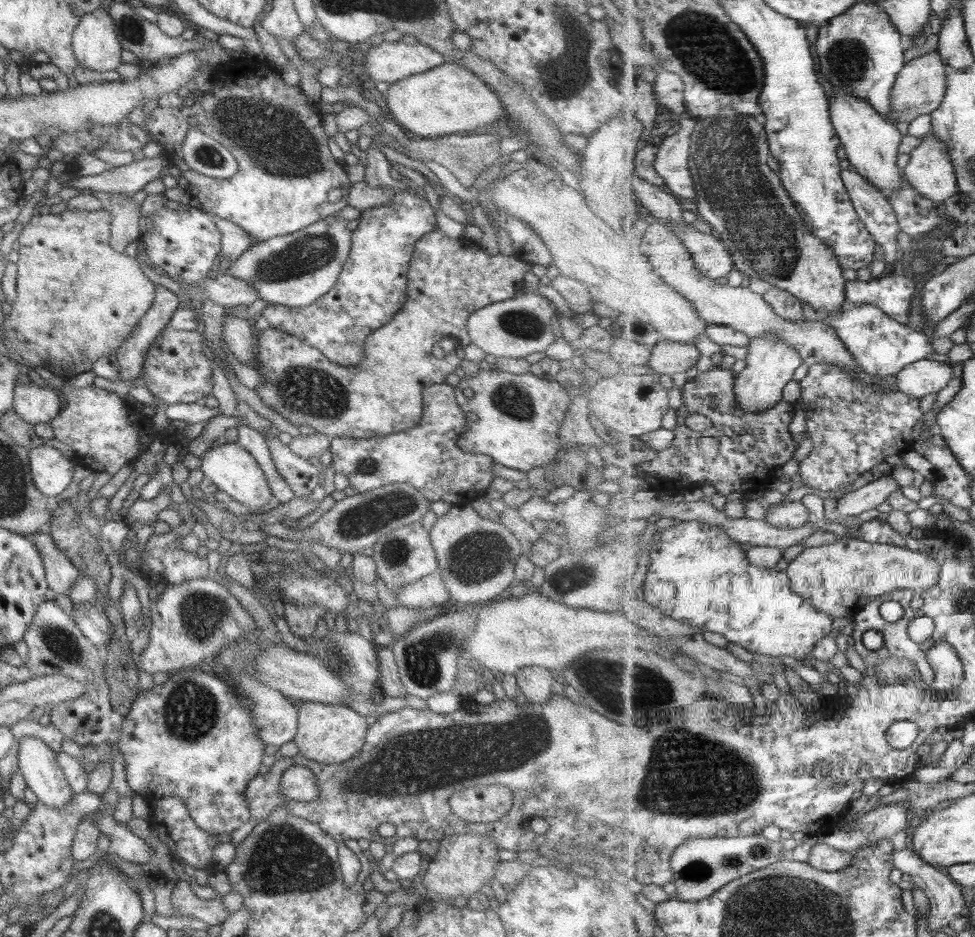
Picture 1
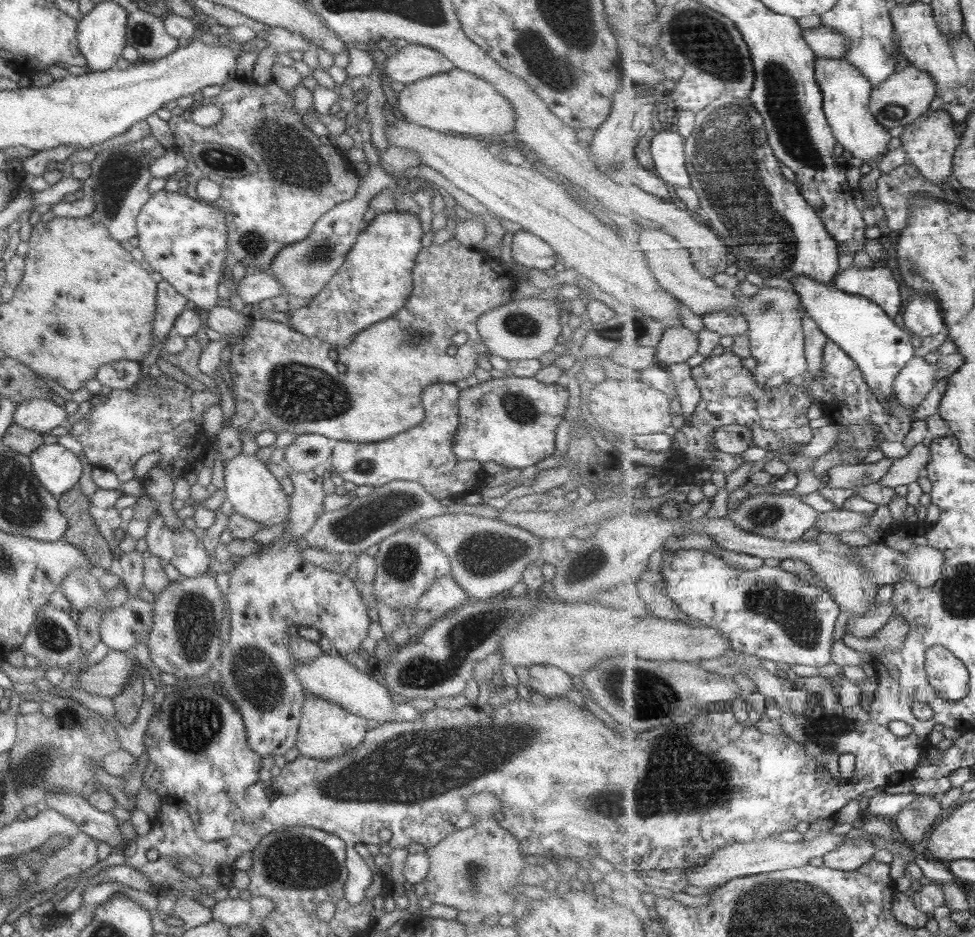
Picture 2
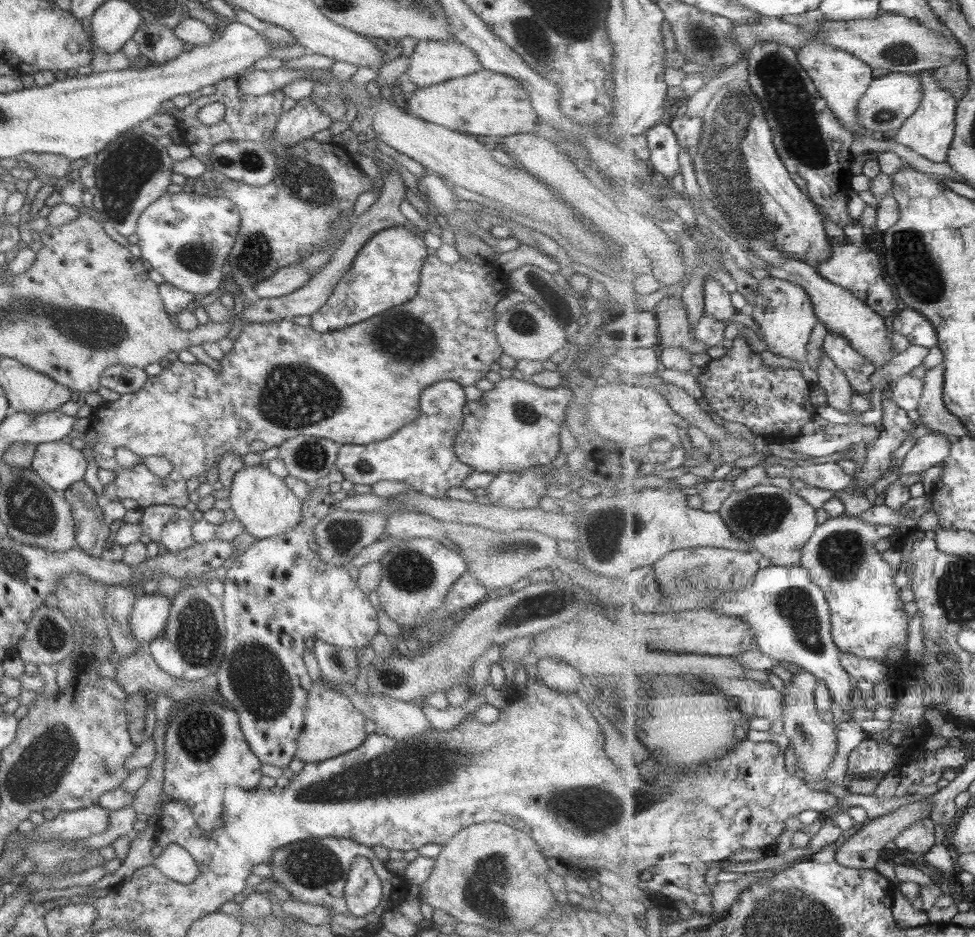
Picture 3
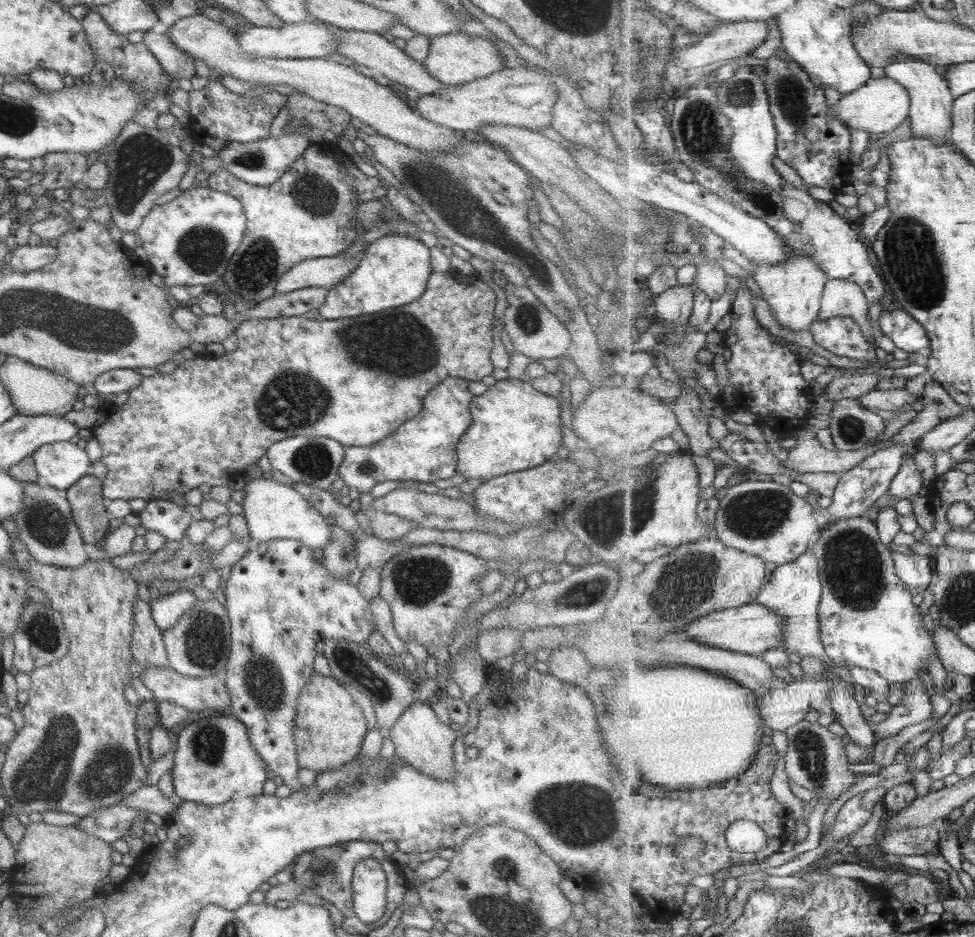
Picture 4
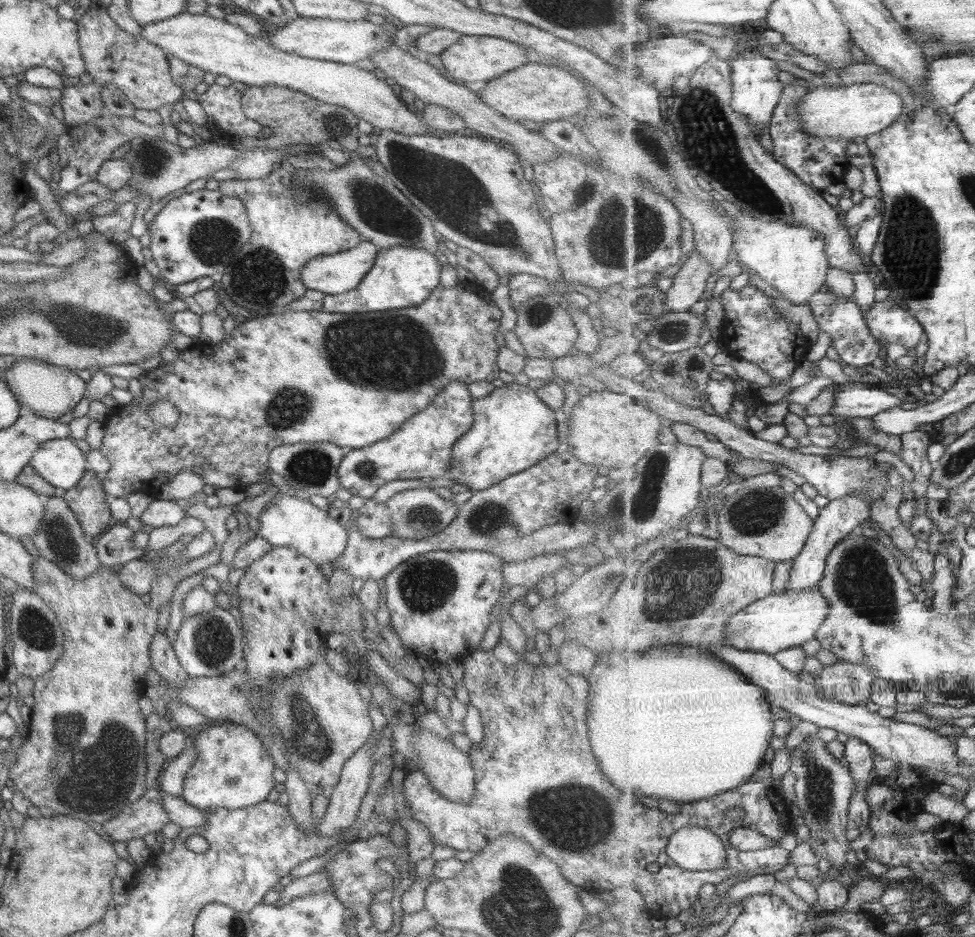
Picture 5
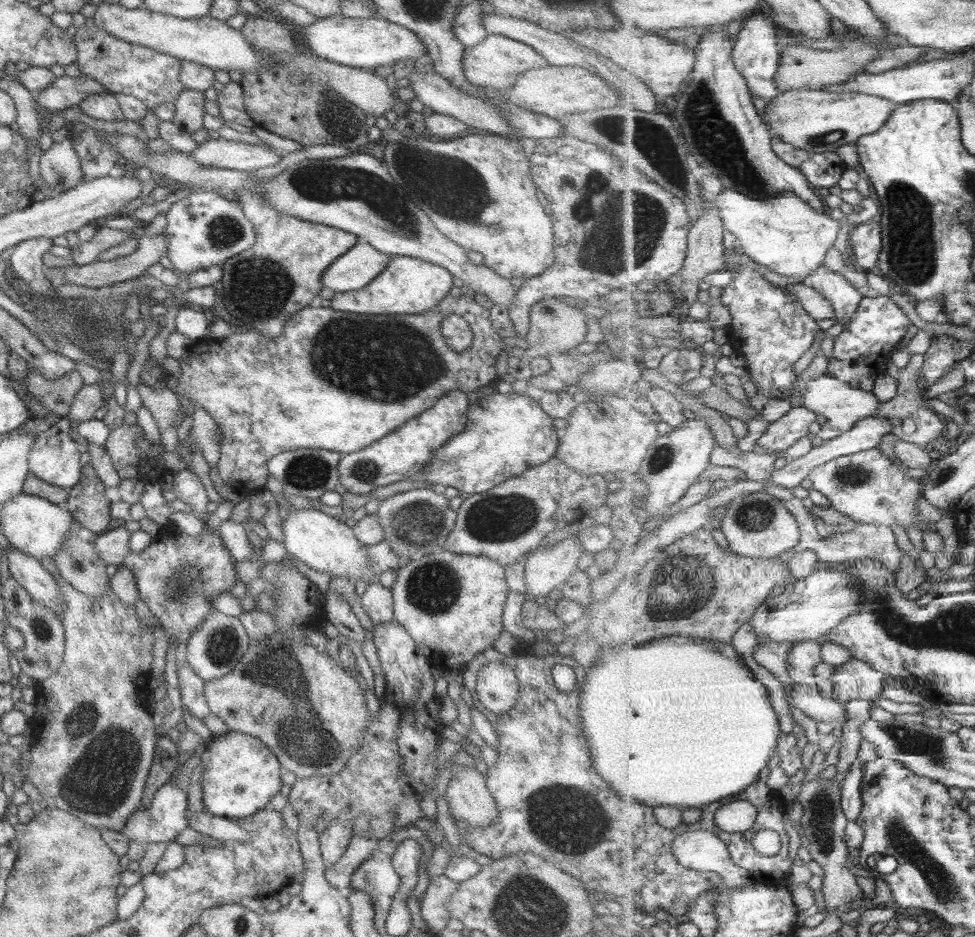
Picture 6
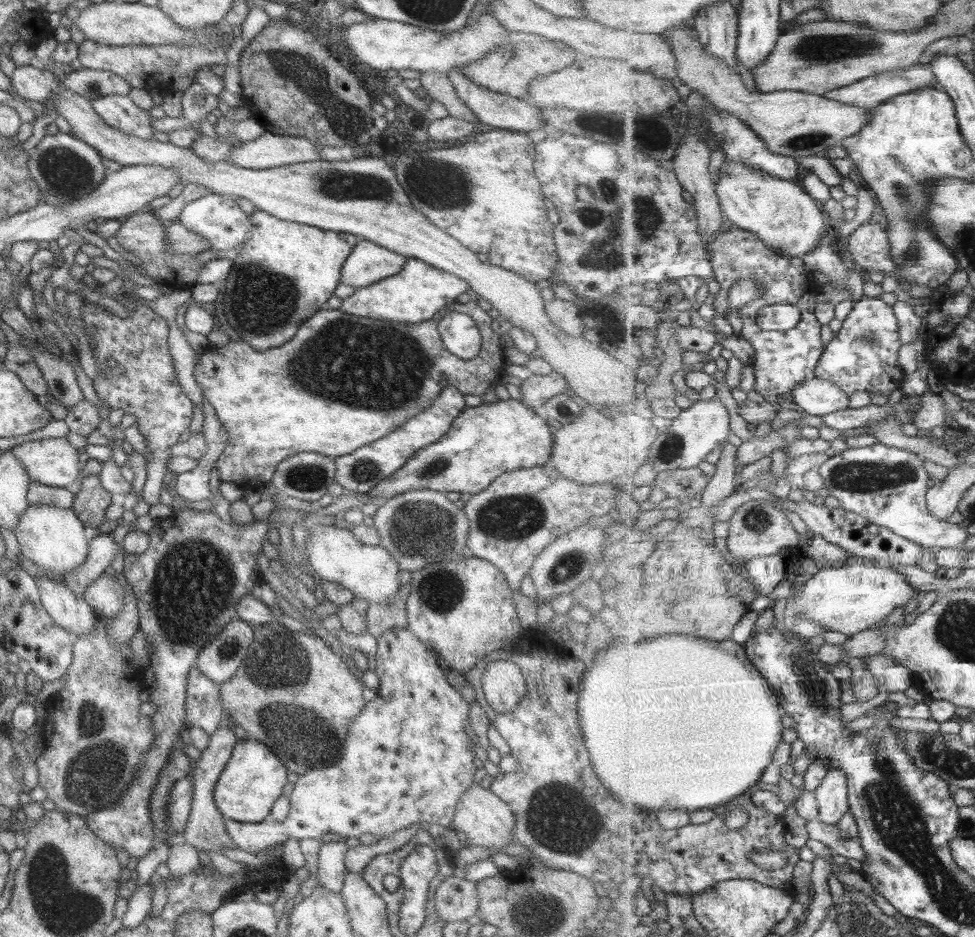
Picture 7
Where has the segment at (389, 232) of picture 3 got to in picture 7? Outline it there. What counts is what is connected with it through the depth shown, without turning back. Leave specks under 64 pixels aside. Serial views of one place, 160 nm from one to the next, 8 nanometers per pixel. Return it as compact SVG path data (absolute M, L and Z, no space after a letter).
M406 259L399 273L369 286L355 289L351 296L341 300L338 309L341 312L349 312L351 316L361 316L361 318L371 318L371 320L419 324L431 319L437 310L455 302L459 295L467 292L467 284L457 276L442 272L421 260Z

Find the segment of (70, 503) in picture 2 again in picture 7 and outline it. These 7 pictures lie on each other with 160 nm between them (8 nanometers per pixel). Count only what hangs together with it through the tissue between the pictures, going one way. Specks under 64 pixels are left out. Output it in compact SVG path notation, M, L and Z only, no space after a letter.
M93 459L83 464L81 485L70 507L84 526L94 529L105 520L104 510L110 504L110 495L101 488L99 482L101 467L102 464Z

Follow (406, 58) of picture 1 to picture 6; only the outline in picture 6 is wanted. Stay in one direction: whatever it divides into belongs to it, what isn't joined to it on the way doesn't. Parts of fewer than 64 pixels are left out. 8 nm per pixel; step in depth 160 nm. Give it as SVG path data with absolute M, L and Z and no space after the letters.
M486 34L479 44L463 49L462 71L465 80L474 87L481 86L481 88L498 90L501 94L511 88L522 72L546 65L545 59L530 46L498 34Z

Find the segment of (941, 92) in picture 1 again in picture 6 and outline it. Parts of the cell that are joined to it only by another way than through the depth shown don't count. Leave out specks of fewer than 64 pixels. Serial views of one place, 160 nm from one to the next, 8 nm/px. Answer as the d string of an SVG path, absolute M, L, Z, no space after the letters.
M801 89L801 90L791 90L781 92L779 96L776 96L775 99L771 99L766 102L764 108L764 121L770 126L770 132L773 136L778 136L781 140L785 141L787 144L792 144L795 148L800 148L801 150L806 150L807 152L823 153L823 152L835 152L839 146L843 144L855 144L861 137L864 137L868 134L873 134L874 132L880 131L881 128L885 126L885 123L888 122L889 117L893 114L893 111L896 110L895 103L891 100L887 100L885 97L873 96L869 93L861 92L829 92L827 89Z

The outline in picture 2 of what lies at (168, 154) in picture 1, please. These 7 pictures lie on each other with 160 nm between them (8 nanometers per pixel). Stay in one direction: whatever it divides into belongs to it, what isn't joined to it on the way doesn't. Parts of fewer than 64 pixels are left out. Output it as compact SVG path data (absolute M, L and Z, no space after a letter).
M237 76L220 85L219 94L203 98L203 103L215 105L221 110L222 115L219 122L207 128L195 126L189 118L193 108L189 107L179 116L171 115L166 122L174 140L172 149L188 160L184 176L187 186L185 186L184 192L192 199L198 198L195 194L195 184L203 176L203 172L195 166L195 163L189 162L192 144L207 141L217 145L225 145L236 151L241 151L250 159L255 160L259 170L249 176L228 179L216 174L205 175L210 177L210 180L214 181L220 189L219 197L209 203L213 208L217 208L225 218L225 226L227 226L226 253L231 254L243 267L255 268L260 271L269 267L281 249L304 240L307 234L311 233L313 224L324 213L327 214L336 204L346 203L354 197L359 176L353 170L351 163L334 146L331 146L328 136L313 135L309 131L307 124L303 123L296 115L292 95L285 93L274 82L270 81L264 85L248 84Z

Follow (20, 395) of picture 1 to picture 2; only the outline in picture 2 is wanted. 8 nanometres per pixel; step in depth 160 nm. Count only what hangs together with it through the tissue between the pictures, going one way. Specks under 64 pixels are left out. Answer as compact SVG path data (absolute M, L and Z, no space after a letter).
M32 398L15 405L12 423L41 435L51 428L64 425L65 418L67 414L63 407L57 406L51 400Z

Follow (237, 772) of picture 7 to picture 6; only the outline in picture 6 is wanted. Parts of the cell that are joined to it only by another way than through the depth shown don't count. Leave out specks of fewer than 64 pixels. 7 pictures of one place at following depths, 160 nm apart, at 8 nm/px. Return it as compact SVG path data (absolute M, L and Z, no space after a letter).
M228 731L225 735L210 738L205 746L204 750L199 751L198 756L199 763L203 766L201 802L205 812L224 819L245 818L263 809L271 797L279 793L282 783L279 779L281 769L277 758L259 740L253 739L253 736Z

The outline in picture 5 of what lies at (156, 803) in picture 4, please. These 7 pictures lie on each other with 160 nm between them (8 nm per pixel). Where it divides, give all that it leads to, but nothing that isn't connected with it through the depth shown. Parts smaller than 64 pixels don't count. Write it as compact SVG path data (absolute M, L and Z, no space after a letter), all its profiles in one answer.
M162 792L162 798L160 798L161 806L169 817L169 822L173 822L177 826L189 829L201 828L205 825L206 814L203 811L193 808L179 796L169 796Z

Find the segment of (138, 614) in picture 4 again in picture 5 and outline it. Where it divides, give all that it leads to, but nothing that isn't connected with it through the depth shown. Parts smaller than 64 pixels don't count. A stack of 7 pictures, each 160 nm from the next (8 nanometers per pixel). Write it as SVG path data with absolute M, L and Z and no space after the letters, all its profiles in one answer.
M156 633L150 642L149 658L151 668L157 672L161 681L166 685L171 685L173 689L179 689L182 682L187 680L188 674L178 663L171 644L164 633Z

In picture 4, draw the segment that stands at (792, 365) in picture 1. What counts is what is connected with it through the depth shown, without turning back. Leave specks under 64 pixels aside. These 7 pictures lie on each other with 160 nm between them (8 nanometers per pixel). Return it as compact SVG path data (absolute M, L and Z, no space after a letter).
M787 245L787 260L765 266L756 264L754 280L781 326L794 331L810 330L820 318L820 308L829 278L828 273L813 258Z

